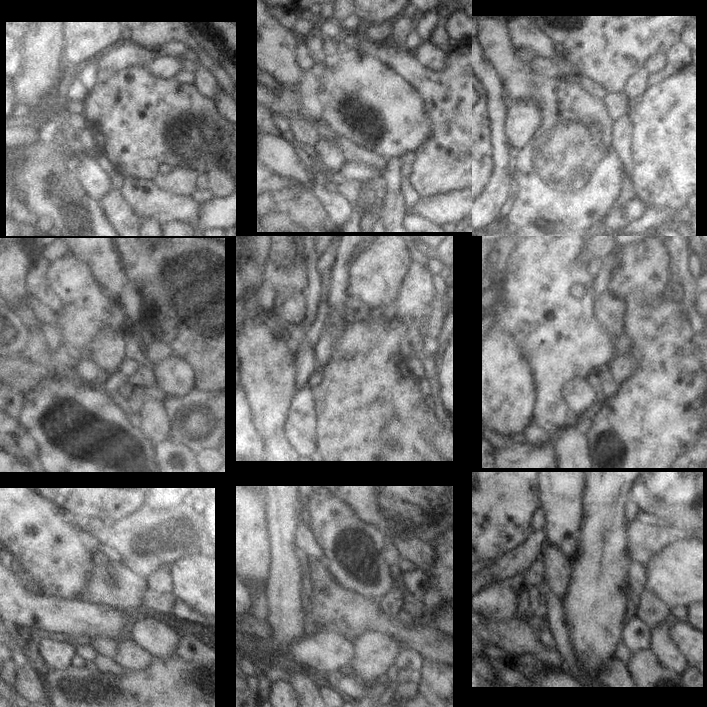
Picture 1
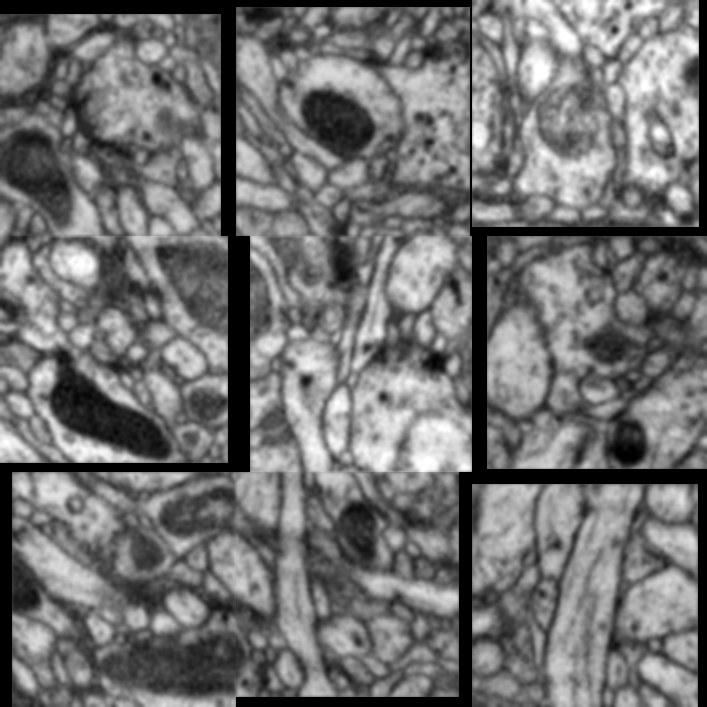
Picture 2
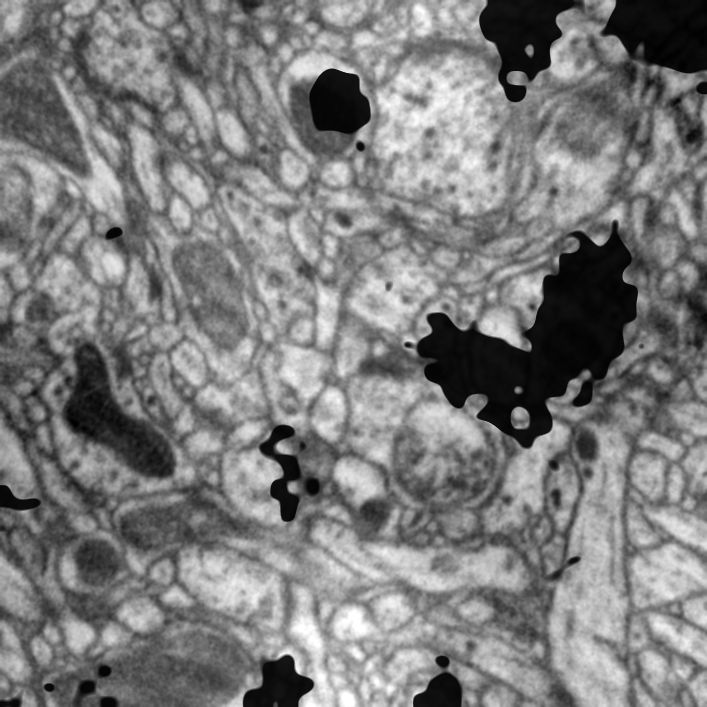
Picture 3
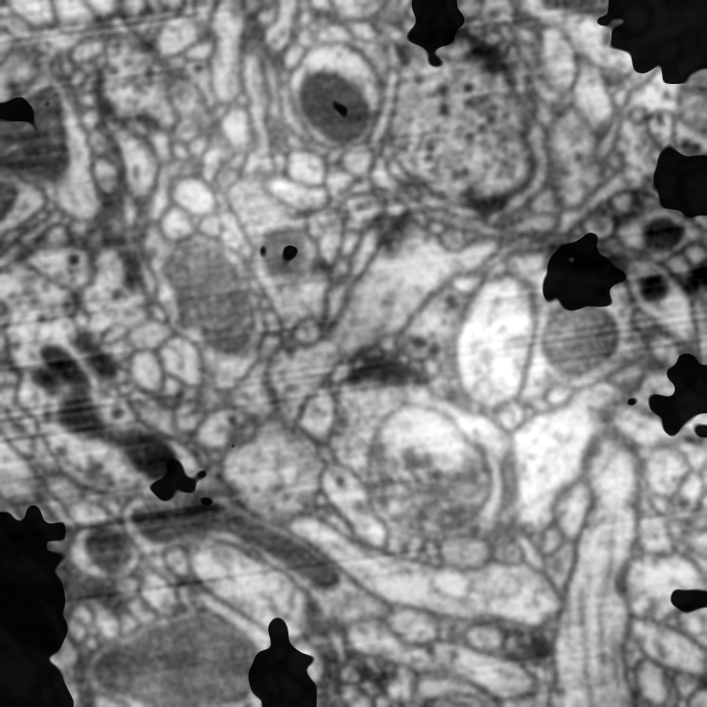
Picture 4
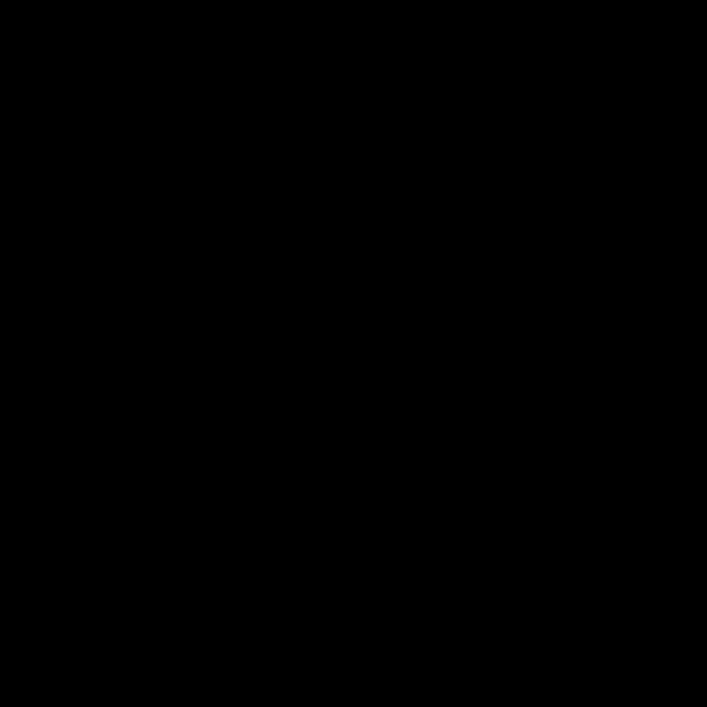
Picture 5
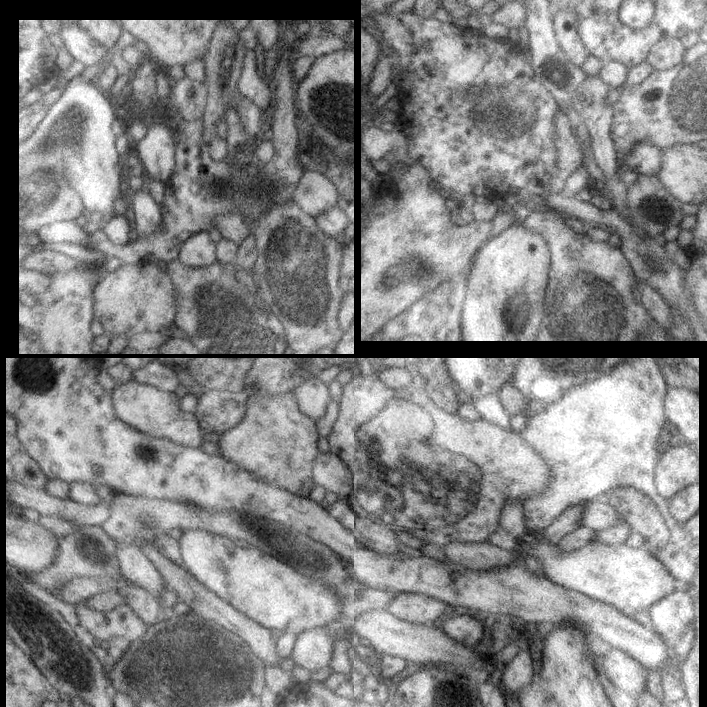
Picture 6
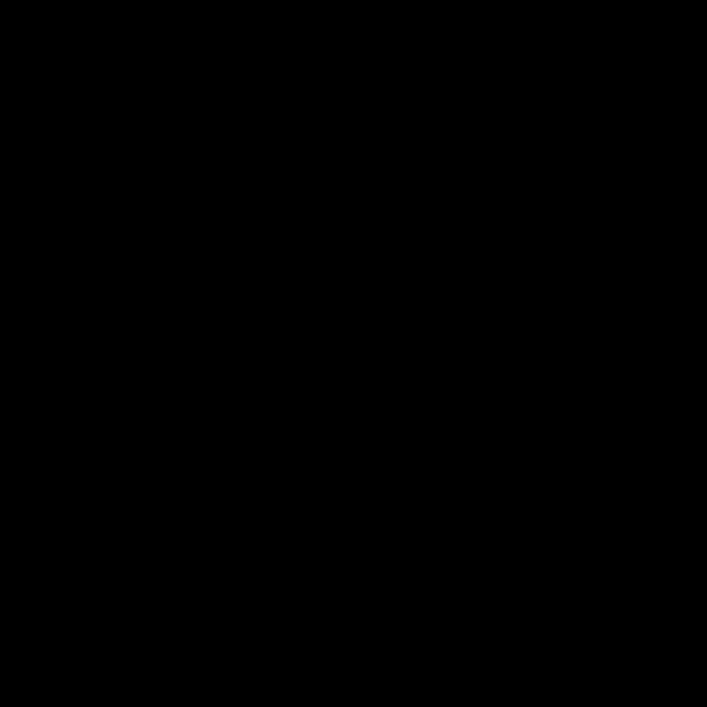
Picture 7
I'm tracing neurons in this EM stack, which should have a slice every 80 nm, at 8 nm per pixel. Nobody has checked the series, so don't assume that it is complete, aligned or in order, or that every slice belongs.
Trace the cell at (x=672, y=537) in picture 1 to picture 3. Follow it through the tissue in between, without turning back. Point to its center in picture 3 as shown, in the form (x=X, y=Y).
(x=639, y=532)

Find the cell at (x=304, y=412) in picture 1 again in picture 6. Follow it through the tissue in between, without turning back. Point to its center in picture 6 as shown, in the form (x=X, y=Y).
(x=314, y=396)

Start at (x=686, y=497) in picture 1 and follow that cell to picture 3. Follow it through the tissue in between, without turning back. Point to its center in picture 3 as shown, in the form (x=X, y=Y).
(x=646, y=473)

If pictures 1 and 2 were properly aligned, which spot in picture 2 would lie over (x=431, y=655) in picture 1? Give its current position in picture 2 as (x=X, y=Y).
(x=439, y=650)

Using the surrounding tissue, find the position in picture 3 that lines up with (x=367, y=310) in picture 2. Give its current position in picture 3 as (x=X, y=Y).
(x=341, y=322)

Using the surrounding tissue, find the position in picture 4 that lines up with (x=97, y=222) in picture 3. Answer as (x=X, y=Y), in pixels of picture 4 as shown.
(x=69, y=235)

